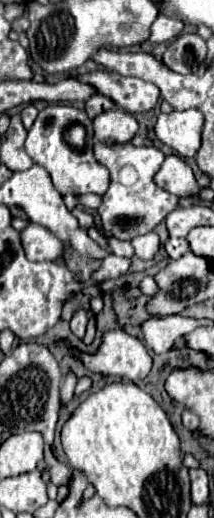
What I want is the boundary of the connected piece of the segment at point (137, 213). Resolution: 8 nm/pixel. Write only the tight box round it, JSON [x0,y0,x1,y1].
[93,142,179,240]

